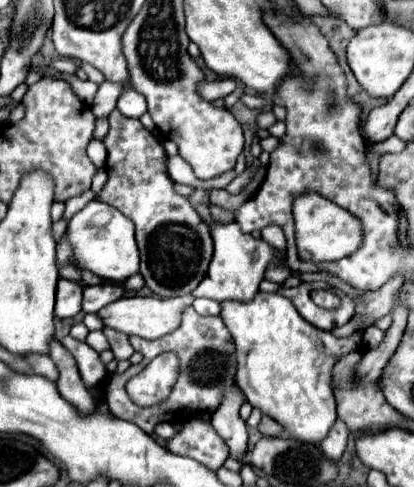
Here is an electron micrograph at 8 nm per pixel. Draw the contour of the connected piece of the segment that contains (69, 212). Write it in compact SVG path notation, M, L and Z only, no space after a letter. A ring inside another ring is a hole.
M88 190L88 192L82 192L82 196L74 196L66 202L66 212L64 212L64 218L72 218L76 212L80 212L90 200L94 200L94 192Z

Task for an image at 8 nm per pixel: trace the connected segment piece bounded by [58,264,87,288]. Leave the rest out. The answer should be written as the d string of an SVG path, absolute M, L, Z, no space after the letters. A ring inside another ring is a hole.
M64 264L62 266L58 266L58 270L61 277L76 281L77 283L80 284L82 288L85 288L87 286L81 280L79 270L77 268L74 268L74 266L70 264Z

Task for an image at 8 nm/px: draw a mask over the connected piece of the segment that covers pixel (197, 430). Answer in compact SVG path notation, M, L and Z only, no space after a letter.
M202 418L188 420L182 430L168 440L166 448L174 454L190 456L212 470L218 470L230 456L226 442L214 432L214 426Z

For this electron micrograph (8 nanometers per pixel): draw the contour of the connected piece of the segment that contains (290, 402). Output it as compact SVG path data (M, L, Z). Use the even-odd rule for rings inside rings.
M258 292L248 304L222 302L220 316L236 344L236 384L246 394L246 400L262 410L262 414L274 416L290 438L306 440L310 444L322 442L336 422L336 402L330 388L332 366L338 356L352 352L362 344L362 334L356 332L350 338L336 338L326 330L314 328L296 312L294 304L280 294Z

